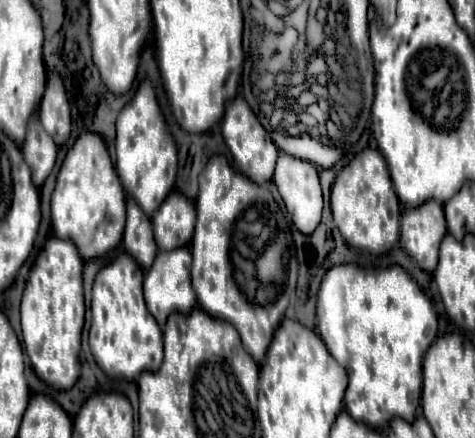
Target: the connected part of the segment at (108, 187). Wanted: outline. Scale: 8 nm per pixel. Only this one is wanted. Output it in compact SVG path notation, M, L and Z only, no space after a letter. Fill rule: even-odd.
M81 131L75 145L67 151L51 195L51 221L53 233L61 239L75 241L83 259L109 253L123 237L125 191L103 139L93 131Z

